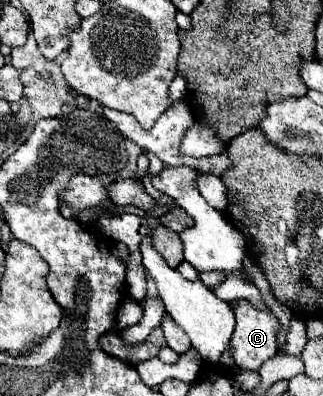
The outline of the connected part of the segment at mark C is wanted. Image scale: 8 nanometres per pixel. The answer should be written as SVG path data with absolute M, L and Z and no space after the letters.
M248 300L234 304L236 328L230 340L236 366L258 372L260 366L278 352L276 316L256 310Z

